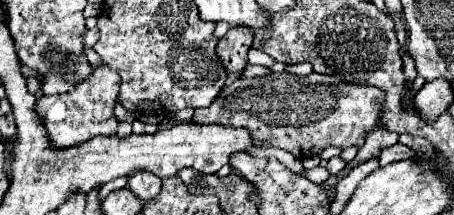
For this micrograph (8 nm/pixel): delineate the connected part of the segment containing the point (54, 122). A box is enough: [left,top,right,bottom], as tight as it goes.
[34,65,120,149]

